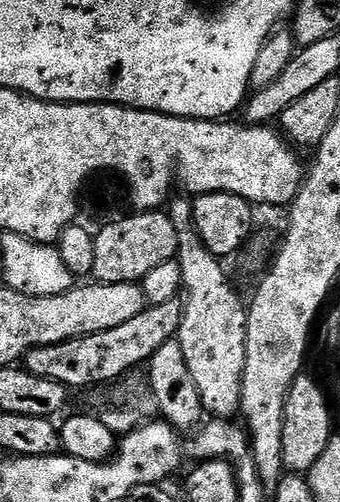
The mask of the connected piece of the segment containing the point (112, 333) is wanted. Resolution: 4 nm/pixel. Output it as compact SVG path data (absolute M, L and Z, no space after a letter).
M176 297L148 306L146 311L137 313L125 325L117 325L117 329L105 329L105 333L93 333L85 337L77 337L69 341L61 341L57 345L35 347L24 355L22 366L37 377L45 377L49 381L57 381L62 387L99 387L102 383L111 383L122 375L130 373L134 367L142 368L151 362L153 353L165 345L165 341L176 338L181 329L183 316L182 298Z

